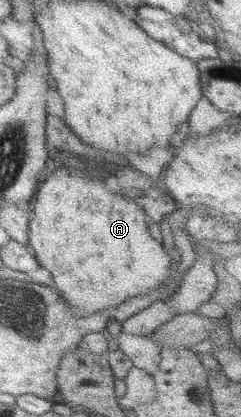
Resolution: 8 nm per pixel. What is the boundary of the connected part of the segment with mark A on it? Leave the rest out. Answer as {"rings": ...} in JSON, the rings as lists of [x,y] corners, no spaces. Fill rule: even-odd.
{"rings":[[[59,169],[55,173],[51,173],[49,177],[41,178],[41,185],[39,189],[35,191],[35,204],[33,203],[33,215],[34,217],[28,223],[28,245],[29,251],[32,252],[32,256],[38,263],[39,268],[47,269],[53,277],[53,283],[59,291],[59,297],[64,301],[65,305],[70,307],[72,315],[89,315],[96,311],[103,311],[104,309],[110,309],[111,307],[117,307],[120,303],[135,297],[136,295],[145,295],[155,291],[168,277],[170,277],[170,268],[173,266],[169,254],[164,247],[161,247],[161,243],[157,243],[149,231],[147,231],[147,223],[145,223],[145,213],[131,201],[125,201],[123,199],[123,191],[119,191],[117,195],[115,193],[109,193],[105,187],[103,187],[103,181],[101,179],[89,179],[87,173],[79,173],[79,171],[67,171],[67,169]],[[73,281],[81,281],[81,285],[85,289],[77,289]]]}

